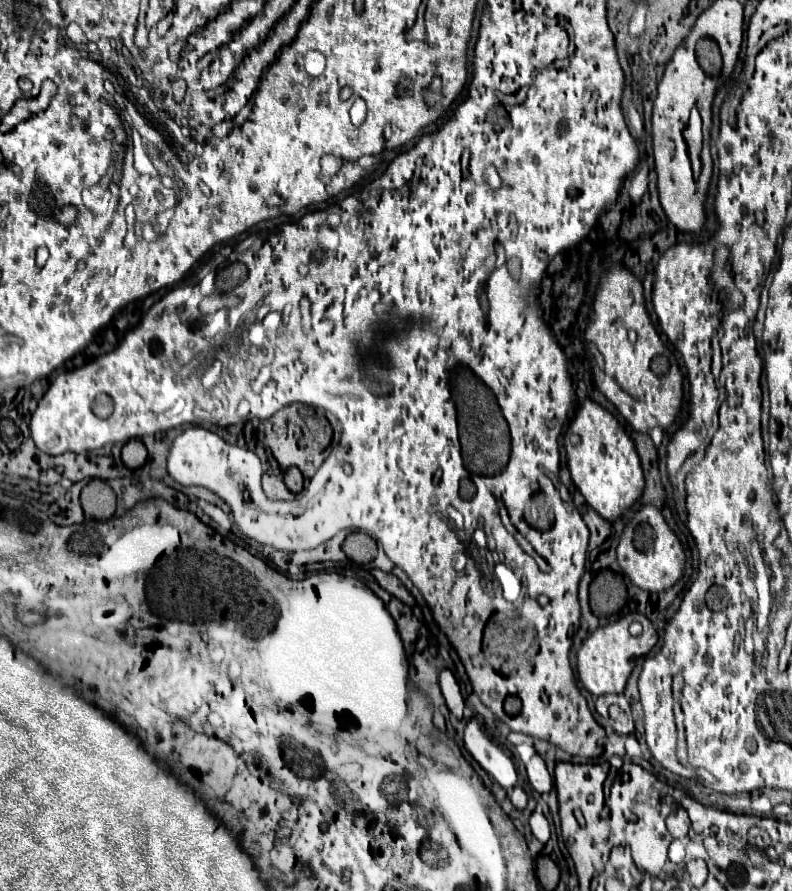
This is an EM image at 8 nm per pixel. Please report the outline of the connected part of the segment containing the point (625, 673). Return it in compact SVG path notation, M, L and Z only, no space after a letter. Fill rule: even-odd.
M626 614L618 622L612 622L612 624L606 624L602 628L594 630L578 650L578 662L576 664L578 664L578 674L580 674L584 688L594 696L622 694L626 688L626 682L630 678L630 672L634 668L634 660L638 656L646 656L656 644L658 644L658 632L644 614ZM632 622L642 624L644 630L640 636L630 634Z

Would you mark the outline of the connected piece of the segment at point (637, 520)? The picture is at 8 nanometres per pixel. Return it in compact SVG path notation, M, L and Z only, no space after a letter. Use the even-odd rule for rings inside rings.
M642 506L630 520L630 524L624 528L622 536L620 536L620 542L618 542L618 562L620 562L620 568L622 572L630 578L632 584L636 584L638 588L646 590L646 592L652 592L652 594L658 594L658 592L664 592L668 588L672 588L674 584L678 584L684 576L684 568L688 564L688 556L686 556L686 550L682 546L682 542L678 540L678 536L670 530L670 526L666 524L664 516L660 514L658 508L654 506ZM648 522L650 528L654 530L654 546L650 550L638 550L634 546L634 532L636 532L636 526L638 524L644 524Z

